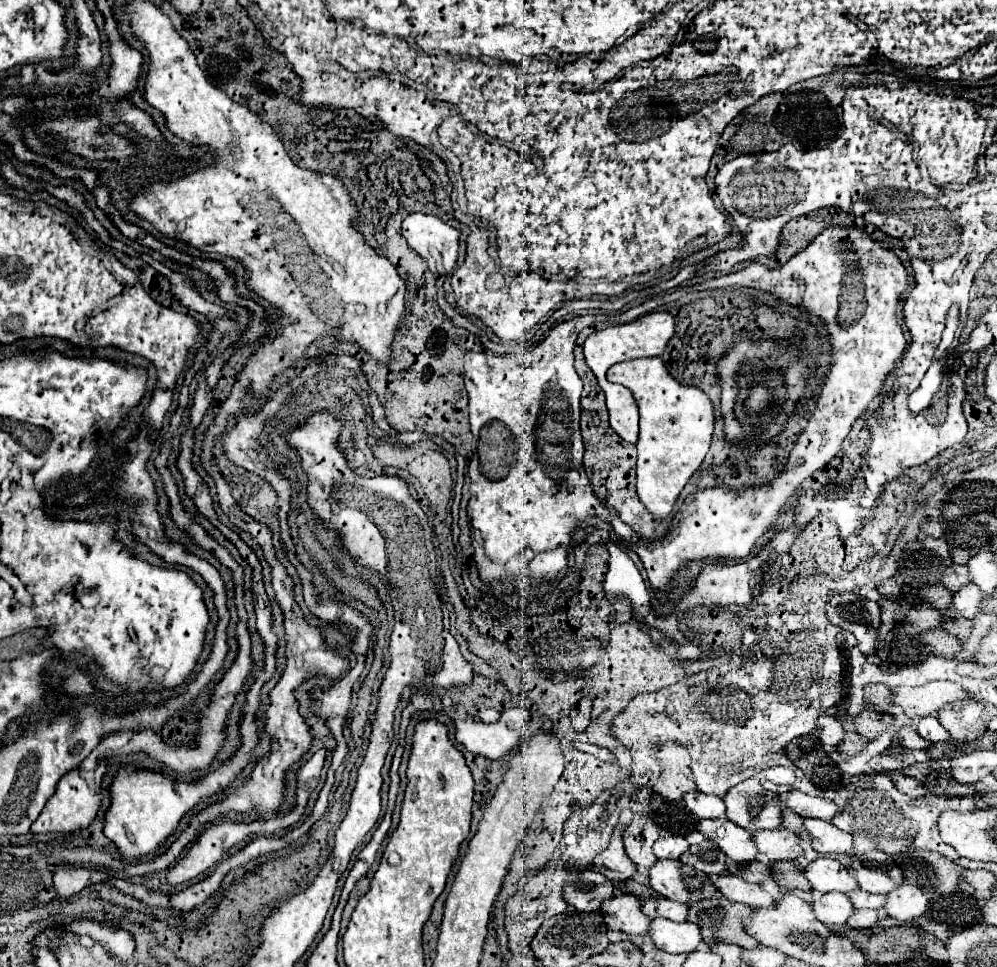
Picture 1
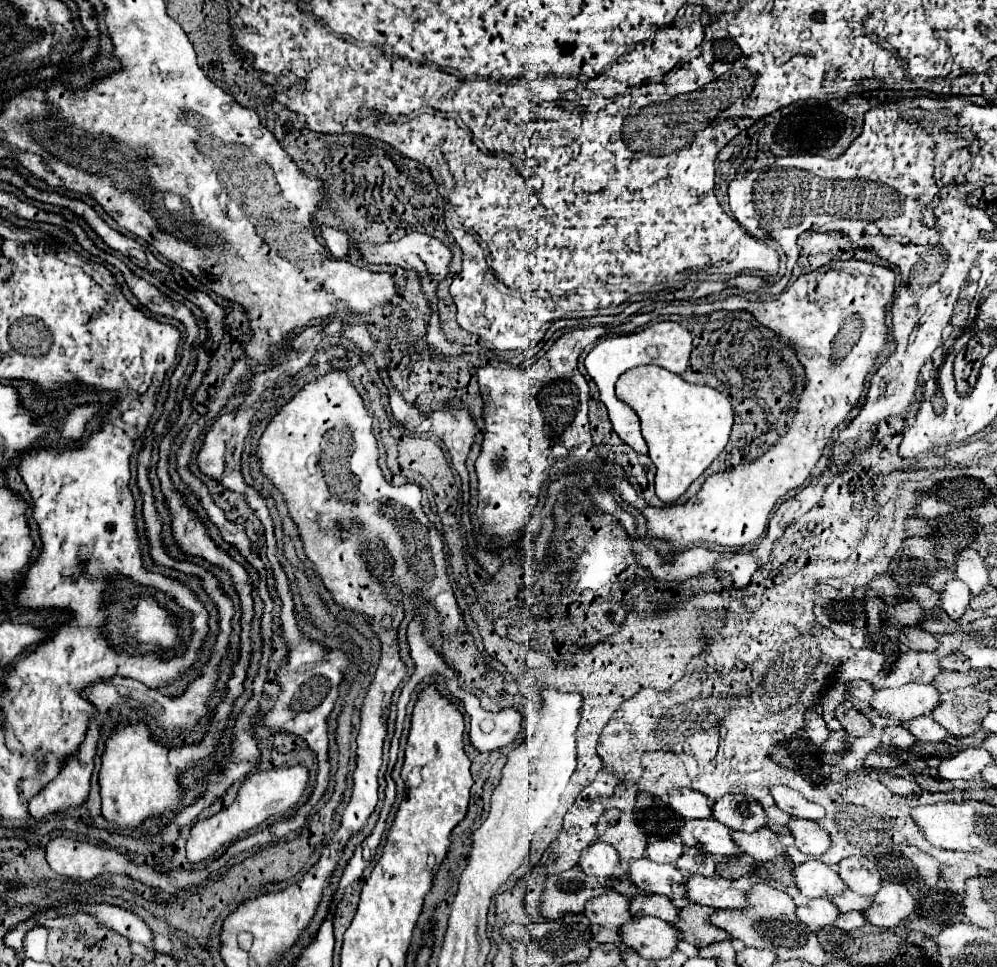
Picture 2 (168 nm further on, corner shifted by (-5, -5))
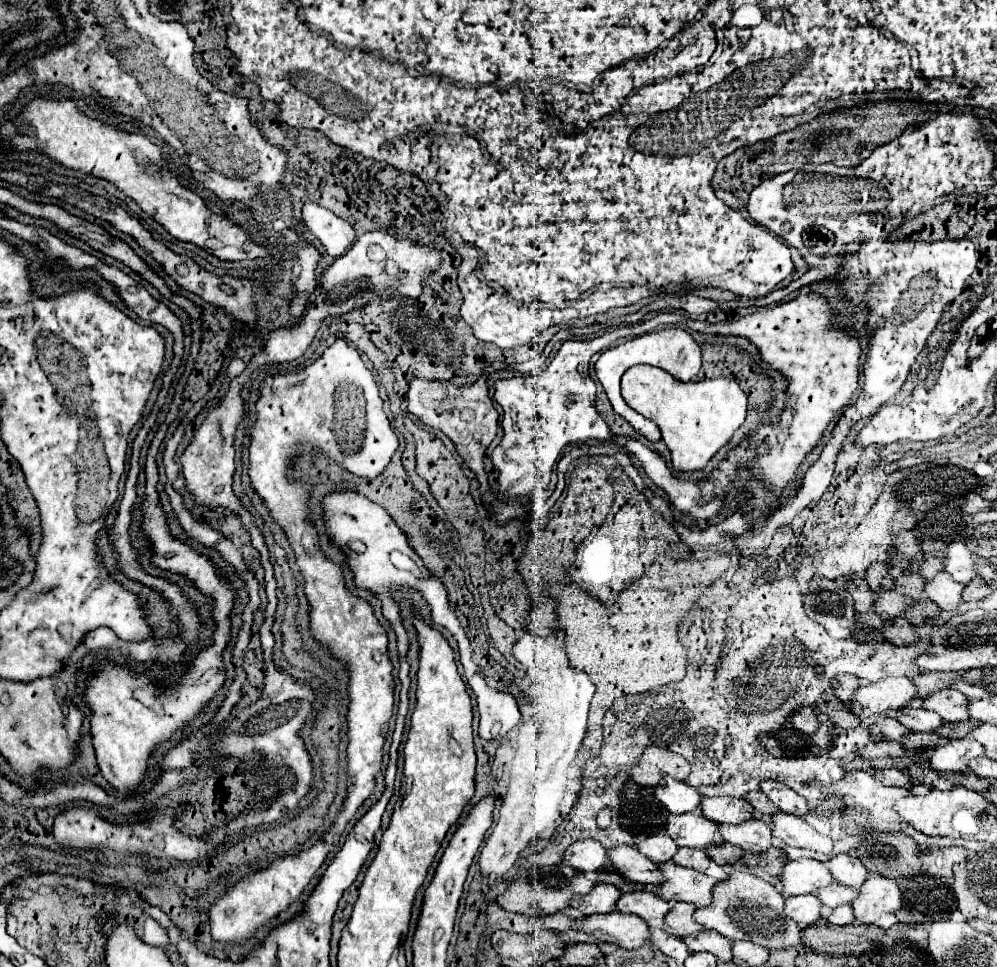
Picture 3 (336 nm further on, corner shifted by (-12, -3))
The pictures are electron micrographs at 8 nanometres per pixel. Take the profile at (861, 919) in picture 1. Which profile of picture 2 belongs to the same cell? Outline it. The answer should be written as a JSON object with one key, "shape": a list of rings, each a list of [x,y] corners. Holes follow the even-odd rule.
{"shape":[[[851,911],[851,913],[843,913],[837,923],[835,923],[841,931],[853,931],[853,929],[859,929],[865,925],[865,917],[863,913],[857,913],[857,911]]]}

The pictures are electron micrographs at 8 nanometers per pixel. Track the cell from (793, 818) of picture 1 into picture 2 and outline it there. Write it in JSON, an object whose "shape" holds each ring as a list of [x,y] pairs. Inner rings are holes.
{"shape":[[[767,807],[765,809],[767,811],[767,815],[769,815],[769,827],[775,831],[775,833],[789,833],[789,829],[787,829],[787,823],[789,823],[789,817],[791,815],[785,815],[785,811],[781,811],[779,807]]]}

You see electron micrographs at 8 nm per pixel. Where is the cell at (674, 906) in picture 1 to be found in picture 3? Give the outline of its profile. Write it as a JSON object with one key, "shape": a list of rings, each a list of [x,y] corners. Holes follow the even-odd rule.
{"shape":[[[634,891],[634,893],[624,893],[618,901],[616,901],[616,909],[620,913],[626,913],[626,915],[638,915],[642,917],[644,921],[648,919],[662,919],[672,903],[664,903],[664,899],[660,899],[658,895],[654,893],[648,893],[648,891]]]}

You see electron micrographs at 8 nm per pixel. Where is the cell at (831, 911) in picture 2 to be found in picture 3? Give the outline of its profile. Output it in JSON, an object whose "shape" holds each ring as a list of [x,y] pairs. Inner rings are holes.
{"shape":[[[798,895],[798,897],[788,897],[784,905],[784,913],[800,925],[800,929],[812,925],[818,917],[822,917],[822,903],[818,901],[816,895]]]}

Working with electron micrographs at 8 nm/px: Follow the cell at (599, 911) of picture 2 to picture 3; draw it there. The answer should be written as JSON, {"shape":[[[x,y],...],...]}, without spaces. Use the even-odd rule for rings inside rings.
{"shape":[[[596,883],[590,893],[572,897],[570,905],[578,909],[582,915],[594,915],[594,913],[612,913],[616,909],[616,901],[620,897],[620,891],[614,885],[608,883]]]}

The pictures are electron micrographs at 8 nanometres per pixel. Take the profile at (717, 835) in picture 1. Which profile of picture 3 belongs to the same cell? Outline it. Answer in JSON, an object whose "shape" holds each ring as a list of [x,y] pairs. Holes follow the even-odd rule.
{"shape":[[[700,813],[670,815],[666,821],[666,833],[676,841],[678,847],[704,849],[718,843],[718,823],[708,821]]]}

